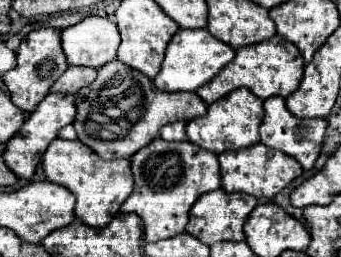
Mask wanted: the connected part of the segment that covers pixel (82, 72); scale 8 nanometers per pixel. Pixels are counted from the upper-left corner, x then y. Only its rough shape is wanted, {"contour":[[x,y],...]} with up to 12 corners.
{"contour":[[68,67],[50,89],[76,95],[96,79],[92,67]]}

